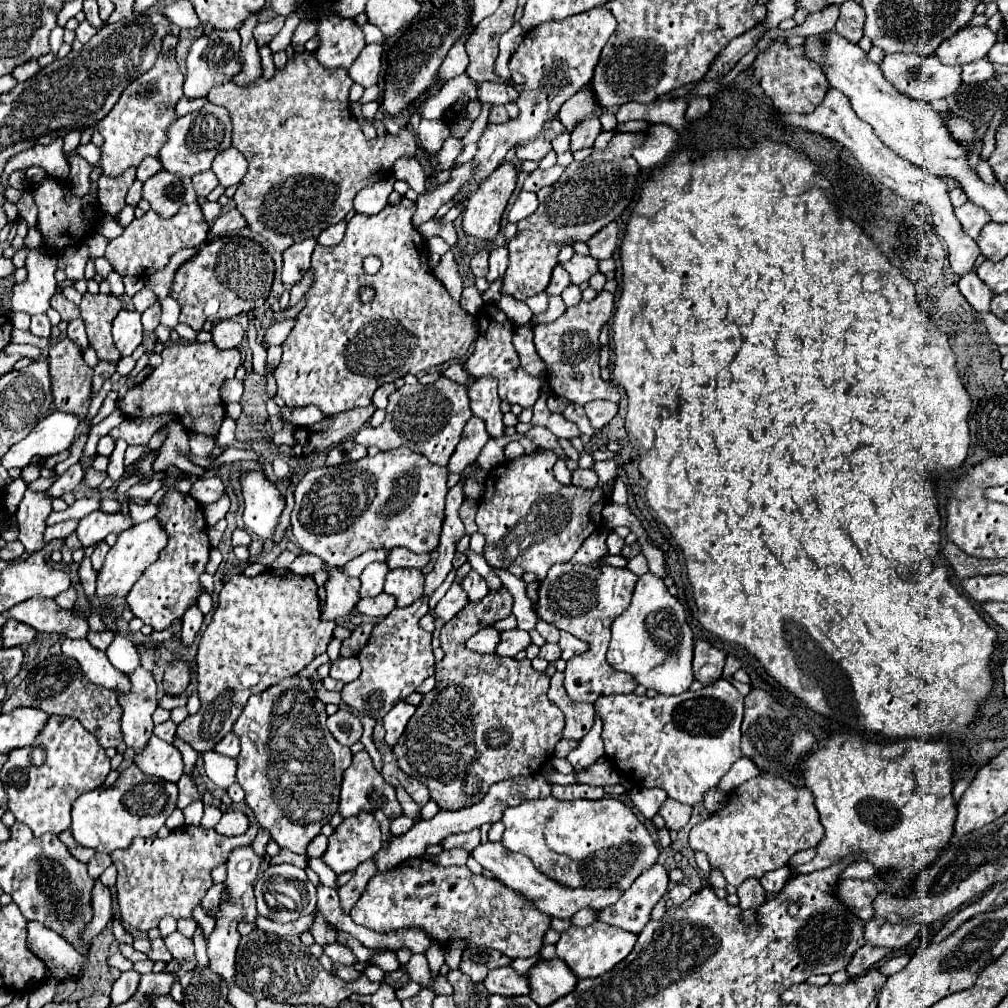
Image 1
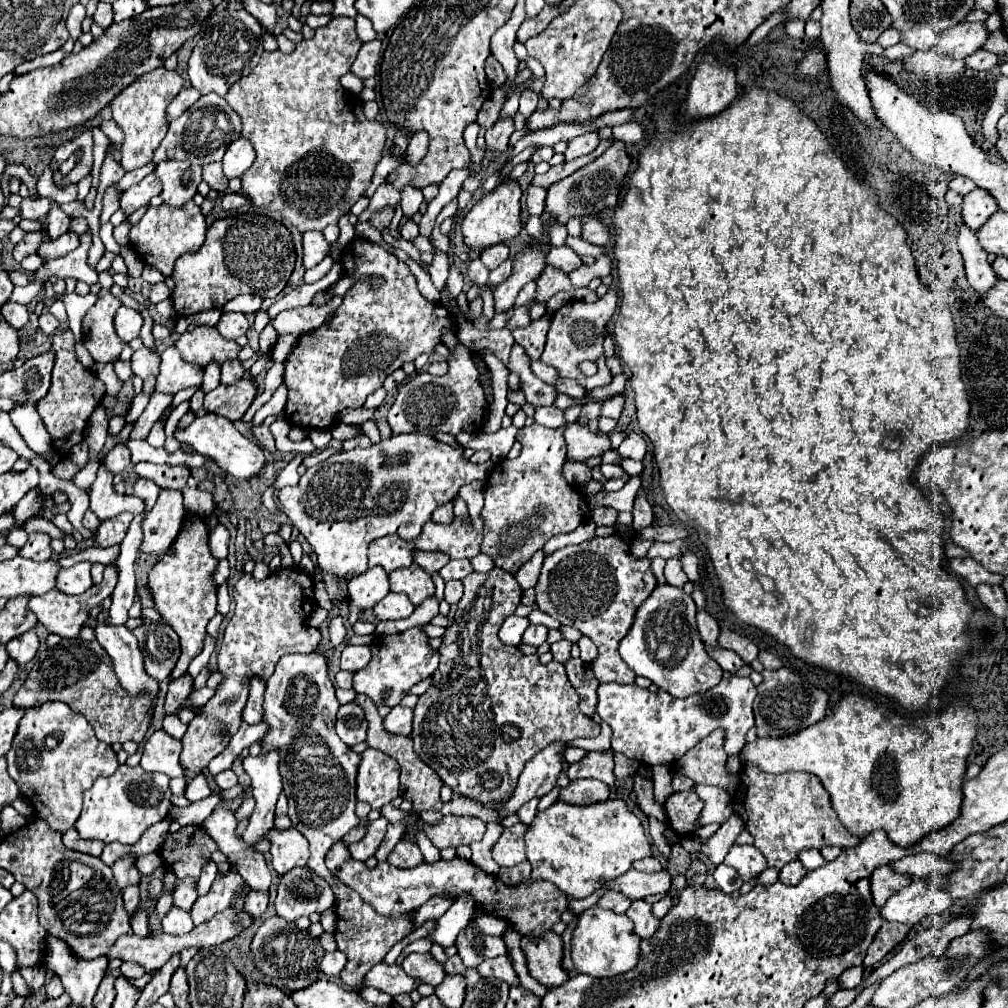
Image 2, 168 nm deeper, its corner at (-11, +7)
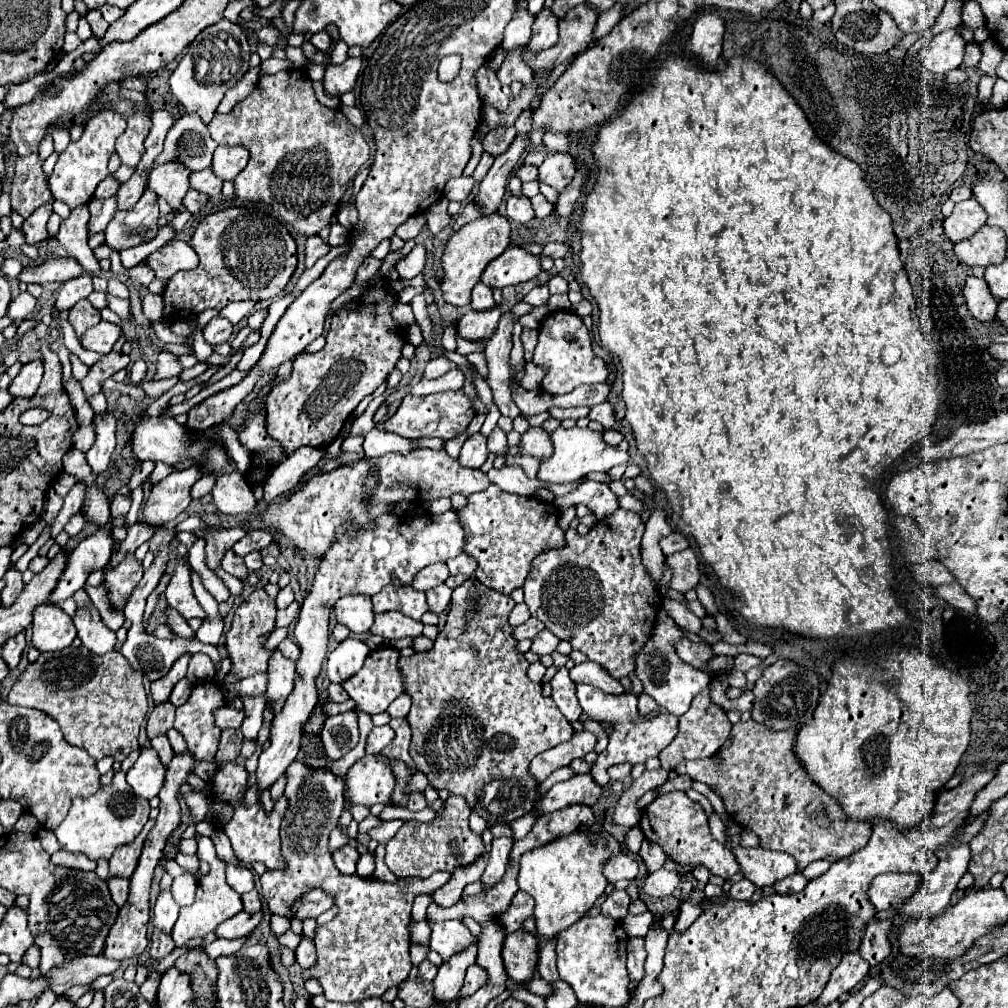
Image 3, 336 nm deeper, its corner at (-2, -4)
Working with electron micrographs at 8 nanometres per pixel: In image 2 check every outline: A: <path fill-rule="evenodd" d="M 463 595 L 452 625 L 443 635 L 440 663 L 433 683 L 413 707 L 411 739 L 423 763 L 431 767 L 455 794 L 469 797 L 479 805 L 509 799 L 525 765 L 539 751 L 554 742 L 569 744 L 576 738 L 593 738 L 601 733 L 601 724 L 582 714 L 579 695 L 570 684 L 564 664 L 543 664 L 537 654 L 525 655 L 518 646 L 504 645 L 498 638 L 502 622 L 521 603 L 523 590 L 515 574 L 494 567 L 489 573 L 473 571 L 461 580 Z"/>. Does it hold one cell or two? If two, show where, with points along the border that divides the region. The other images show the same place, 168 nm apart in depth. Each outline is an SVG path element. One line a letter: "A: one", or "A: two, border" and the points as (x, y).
A: one

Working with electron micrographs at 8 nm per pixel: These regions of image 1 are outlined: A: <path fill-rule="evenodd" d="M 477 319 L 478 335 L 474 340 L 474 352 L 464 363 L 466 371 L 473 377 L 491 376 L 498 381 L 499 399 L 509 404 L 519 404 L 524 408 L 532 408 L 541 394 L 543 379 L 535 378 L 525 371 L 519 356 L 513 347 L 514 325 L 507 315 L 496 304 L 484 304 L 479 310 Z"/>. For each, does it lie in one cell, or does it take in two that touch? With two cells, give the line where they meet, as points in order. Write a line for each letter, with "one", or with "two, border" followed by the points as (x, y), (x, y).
A: one

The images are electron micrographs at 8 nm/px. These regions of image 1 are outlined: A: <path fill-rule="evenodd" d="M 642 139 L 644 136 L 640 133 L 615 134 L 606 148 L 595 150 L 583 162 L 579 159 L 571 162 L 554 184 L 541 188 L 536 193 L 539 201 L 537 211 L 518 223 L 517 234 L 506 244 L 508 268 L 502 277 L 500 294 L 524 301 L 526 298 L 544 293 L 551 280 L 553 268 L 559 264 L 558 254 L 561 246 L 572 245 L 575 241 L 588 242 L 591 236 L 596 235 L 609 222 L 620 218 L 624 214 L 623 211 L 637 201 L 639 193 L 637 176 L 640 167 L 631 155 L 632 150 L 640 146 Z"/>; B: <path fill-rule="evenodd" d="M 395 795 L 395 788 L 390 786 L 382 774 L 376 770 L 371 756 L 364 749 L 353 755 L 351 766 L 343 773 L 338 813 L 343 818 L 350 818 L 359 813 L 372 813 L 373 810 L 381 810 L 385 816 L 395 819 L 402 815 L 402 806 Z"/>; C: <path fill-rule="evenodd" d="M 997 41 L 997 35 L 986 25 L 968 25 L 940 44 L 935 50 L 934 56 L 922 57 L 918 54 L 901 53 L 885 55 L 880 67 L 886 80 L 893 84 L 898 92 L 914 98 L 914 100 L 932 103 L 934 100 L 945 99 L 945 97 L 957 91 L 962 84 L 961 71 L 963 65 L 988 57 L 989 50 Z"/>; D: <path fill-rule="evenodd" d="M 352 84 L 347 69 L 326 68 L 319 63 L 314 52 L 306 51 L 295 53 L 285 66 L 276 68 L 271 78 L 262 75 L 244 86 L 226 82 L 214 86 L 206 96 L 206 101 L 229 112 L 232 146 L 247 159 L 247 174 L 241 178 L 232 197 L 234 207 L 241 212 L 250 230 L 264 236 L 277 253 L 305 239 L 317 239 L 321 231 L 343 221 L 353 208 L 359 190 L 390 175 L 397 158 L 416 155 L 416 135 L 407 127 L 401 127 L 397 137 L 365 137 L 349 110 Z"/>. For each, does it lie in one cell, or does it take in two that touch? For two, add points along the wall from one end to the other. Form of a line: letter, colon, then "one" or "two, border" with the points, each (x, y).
A: one
B: one
C: two, border (936, 55), (945, 64), (962, 66)
D: one

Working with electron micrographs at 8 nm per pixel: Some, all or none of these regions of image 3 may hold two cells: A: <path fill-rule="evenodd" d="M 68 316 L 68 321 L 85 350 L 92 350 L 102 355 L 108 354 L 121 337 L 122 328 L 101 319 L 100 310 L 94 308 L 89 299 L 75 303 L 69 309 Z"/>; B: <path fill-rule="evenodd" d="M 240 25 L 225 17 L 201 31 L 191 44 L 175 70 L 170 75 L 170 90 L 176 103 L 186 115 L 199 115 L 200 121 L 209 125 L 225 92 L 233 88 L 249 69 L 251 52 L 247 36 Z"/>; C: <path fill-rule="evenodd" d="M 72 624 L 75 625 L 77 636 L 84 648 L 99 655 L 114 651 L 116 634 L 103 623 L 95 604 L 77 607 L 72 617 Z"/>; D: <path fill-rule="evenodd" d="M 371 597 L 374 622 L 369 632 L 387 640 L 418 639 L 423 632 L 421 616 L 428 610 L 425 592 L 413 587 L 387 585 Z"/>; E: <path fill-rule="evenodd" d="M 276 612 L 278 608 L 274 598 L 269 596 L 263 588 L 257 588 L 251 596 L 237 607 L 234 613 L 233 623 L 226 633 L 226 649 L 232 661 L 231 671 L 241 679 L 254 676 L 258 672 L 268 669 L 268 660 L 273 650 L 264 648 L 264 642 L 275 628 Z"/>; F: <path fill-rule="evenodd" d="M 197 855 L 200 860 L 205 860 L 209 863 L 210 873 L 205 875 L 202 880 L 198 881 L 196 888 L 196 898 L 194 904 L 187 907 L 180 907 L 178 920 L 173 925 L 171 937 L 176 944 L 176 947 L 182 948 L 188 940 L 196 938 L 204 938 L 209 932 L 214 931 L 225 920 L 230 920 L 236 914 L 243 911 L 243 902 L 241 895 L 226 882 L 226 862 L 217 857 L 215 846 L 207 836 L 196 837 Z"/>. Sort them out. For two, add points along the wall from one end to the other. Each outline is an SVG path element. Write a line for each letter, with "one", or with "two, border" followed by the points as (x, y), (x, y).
A: two, border (101, 321), (91, 325), (79, 338)
B: one
C: one
D: two, border (374, 615), (393, 610), (420, 621)
E: one
F: one

